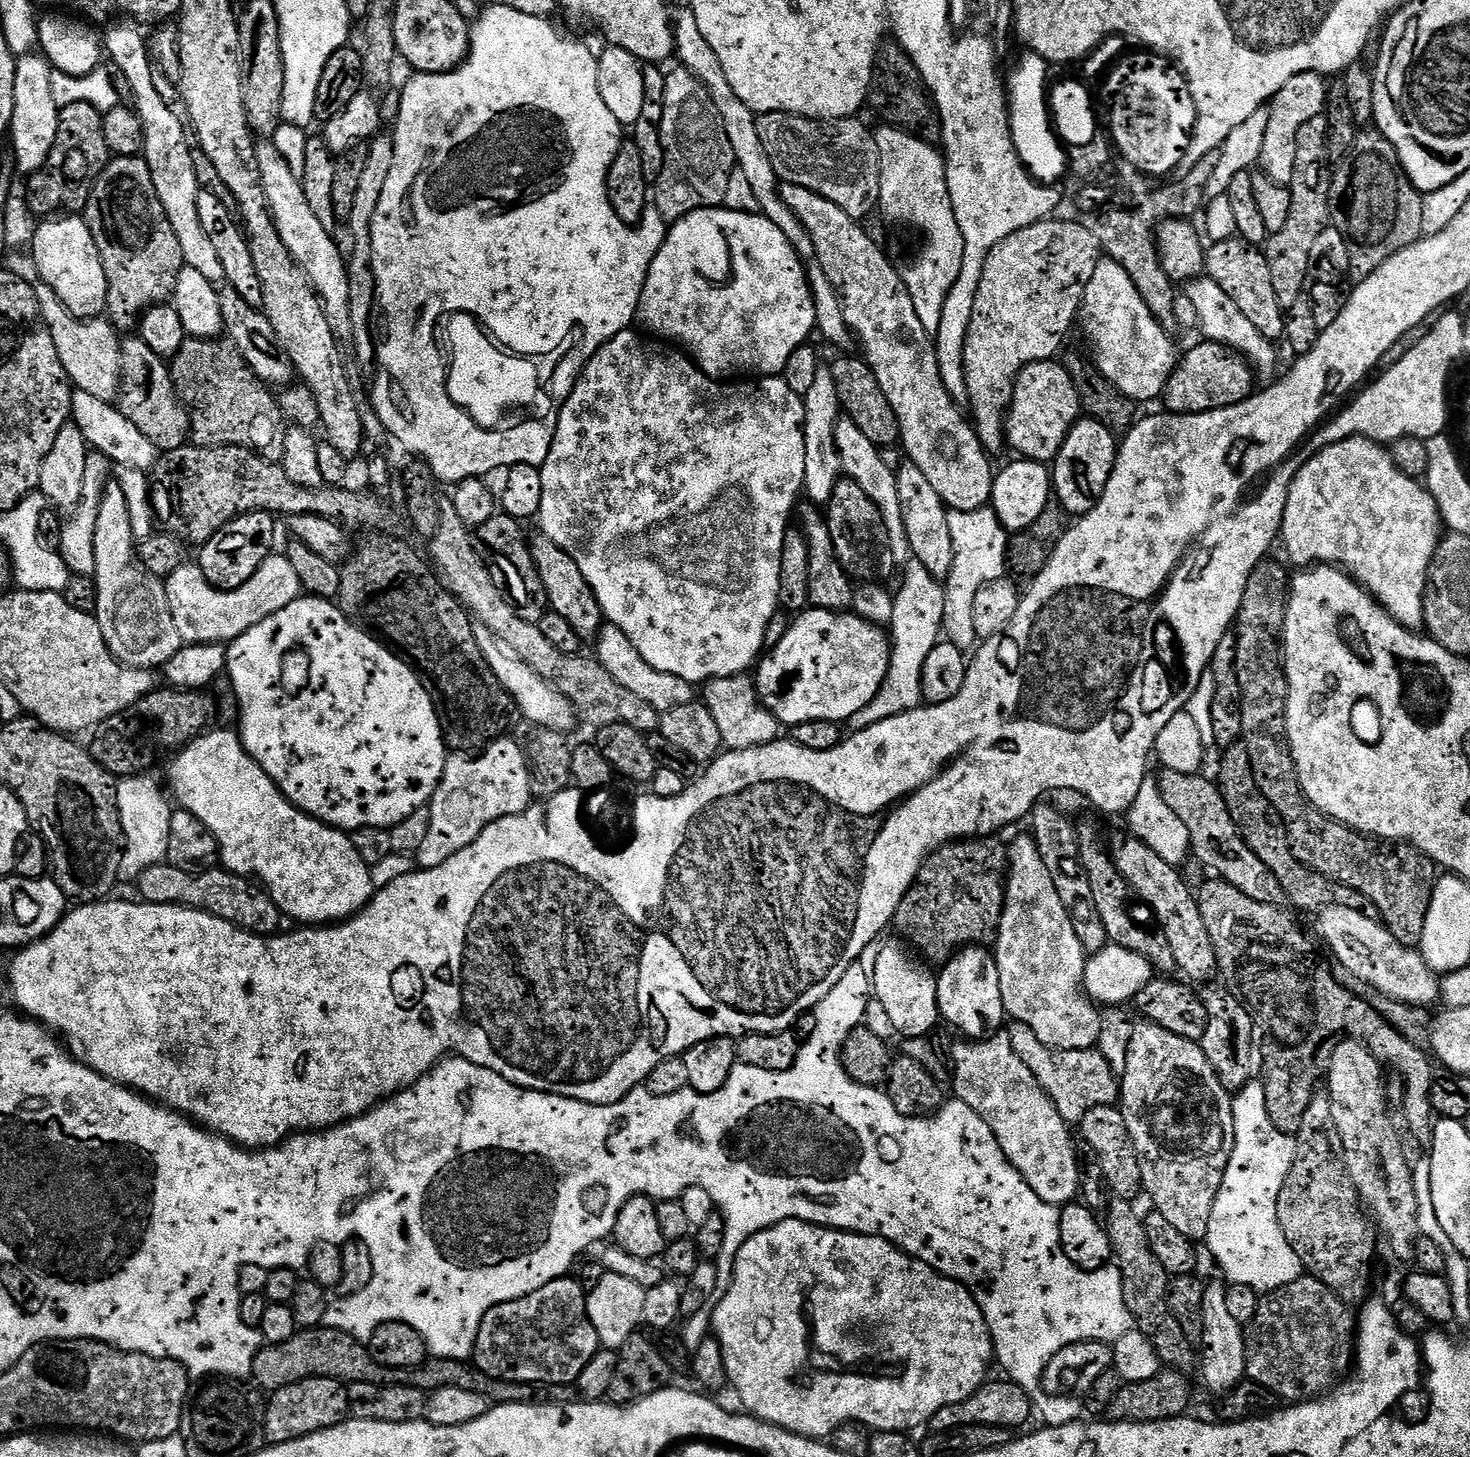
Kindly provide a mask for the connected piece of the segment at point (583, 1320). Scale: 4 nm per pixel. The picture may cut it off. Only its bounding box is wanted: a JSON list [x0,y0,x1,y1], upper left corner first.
[474,1278,601,1385]

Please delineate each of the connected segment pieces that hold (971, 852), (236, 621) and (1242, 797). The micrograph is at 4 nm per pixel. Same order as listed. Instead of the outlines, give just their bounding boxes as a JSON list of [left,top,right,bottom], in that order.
[[894,838,1008,966],[166,554,302,645],[1218,742,1370,912]]

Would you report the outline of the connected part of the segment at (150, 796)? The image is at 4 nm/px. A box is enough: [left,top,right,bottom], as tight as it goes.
[116,774,174,882]

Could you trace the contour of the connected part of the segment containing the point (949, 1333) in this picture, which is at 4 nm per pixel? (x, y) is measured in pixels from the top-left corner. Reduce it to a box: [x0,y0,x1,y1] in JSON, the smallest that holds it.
[711,1220,994,1438]

